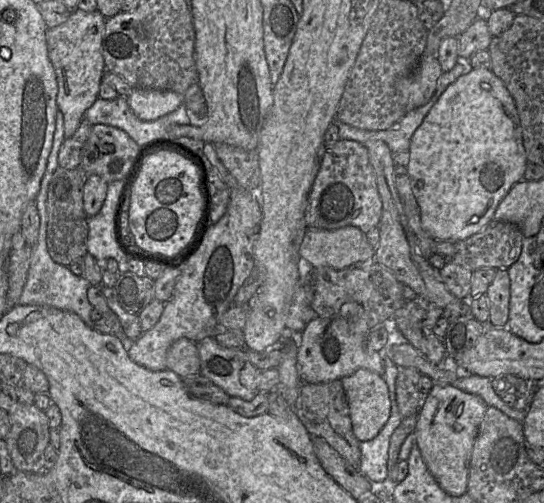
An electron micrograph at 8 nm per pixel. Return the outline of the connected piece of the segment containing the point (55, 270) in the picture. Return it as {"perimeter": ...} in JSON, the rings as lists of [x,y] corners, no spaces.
{"perimeter":[[[57,109],[55,115],[55,131],[53,135],[52,148],[47,159],[46,169],[40,183],[40,189],[35,199],[36,208],[40,218],[38,238],[36,243],[32,246],[27,279],[23,287],[22,294],[18,300],[18,304],[50,306],[57,309],[70,311],[77,314],[87,326],[92,327],[93,321],[90,317],[90,313],[93,309],[93,306],[89,303],[87,298],[87,290],[92,285],[84,277],[73,274],[68,266],[54,262],[47,249],[47,192],[52,176],[57,167],[59,167],[58,153],[64,139],[63,114]]]}

